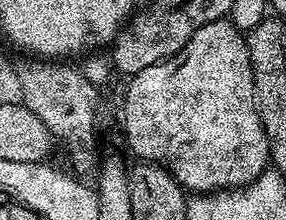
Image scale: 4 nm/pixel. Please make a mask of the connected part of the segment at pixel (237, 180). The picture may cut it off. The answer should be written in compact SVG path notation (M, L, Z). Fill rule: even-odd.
M222 19L199 27L195 31L195 35L191 35L191 39L187 39L185 46L175 56L169 57L166 61L156 61L151 67L132 74L128 81L129 90L125 93L125 141L129 144L130 151L141 161L152 161L154 165L164 167L181 184L182 189L190 194L216 193L219 189L240 189L241 186L253 182L260 173L265 172L270 164L269 140L265 134L265 128L257 110L257 100L253 94L249 43L246 34L235 28L232 21Z

